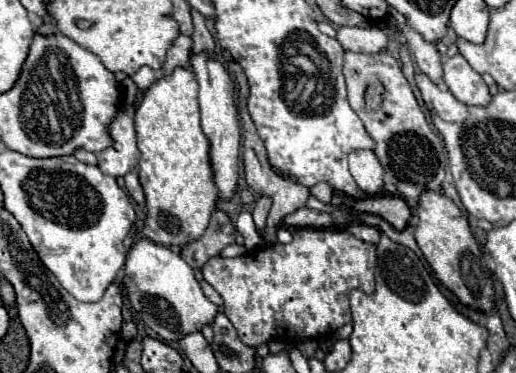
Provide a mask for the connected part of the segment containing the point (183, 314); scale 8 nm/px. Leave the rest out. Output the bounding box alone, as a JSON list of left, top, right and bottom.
[122,239,218,341]

